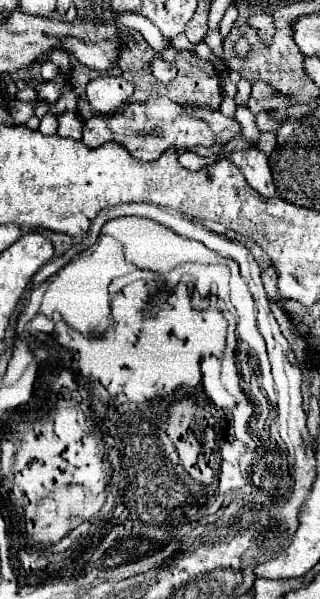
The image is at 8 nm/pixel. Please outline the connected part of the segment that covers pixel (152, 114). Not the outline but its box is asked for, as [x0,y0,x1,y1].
[83,97,241,161]

